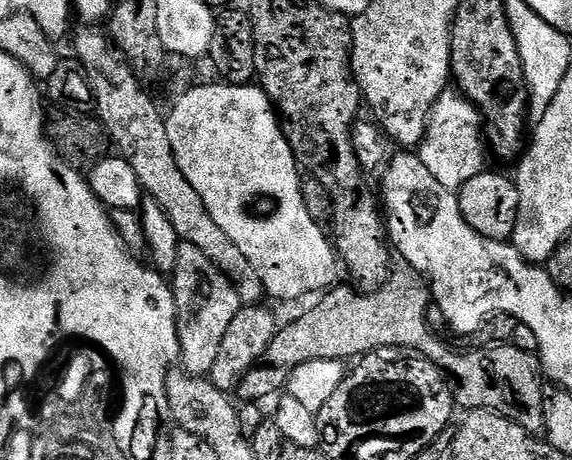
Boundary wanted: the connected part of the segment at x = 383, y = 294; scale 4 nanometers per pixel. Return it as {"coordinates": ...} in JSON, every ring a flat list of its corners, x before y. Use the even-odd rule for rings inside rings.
{"coordinates":[[395,267,386,283,380,288,373,289,369,294,363,294,353,287,350,287,351,289,331,287,319,299,323,300,319,304,312,305,303,316,296,317,291,324,283,323,272,338,268,350,264,350,261,360,252,370,248,370,248,374,240,382,236,390,237,399,242,402,263,402,262,400,268,399,269,396,277,397,289,385,290,375,296,370,296,366,304,366,304,362,345,361,346,356,362,358,367,354,377,353,374,352,377,348,407,348,410,351,407,353,417,354,423,360,432,361,451,381,456,382,456,404,459,409,487,408,489,412,498,412,509,420,515,420,524,430,535,434,544,433,544,373,542,362,537,355,520,350,510,342,502,342,494,346,498,348,482,348,479,352,454,353,444,341,438,340,439,333,430,327,426,317,426,312,432,306,430,285,426,283,426,277,421,276,414,268,401,267]]}

